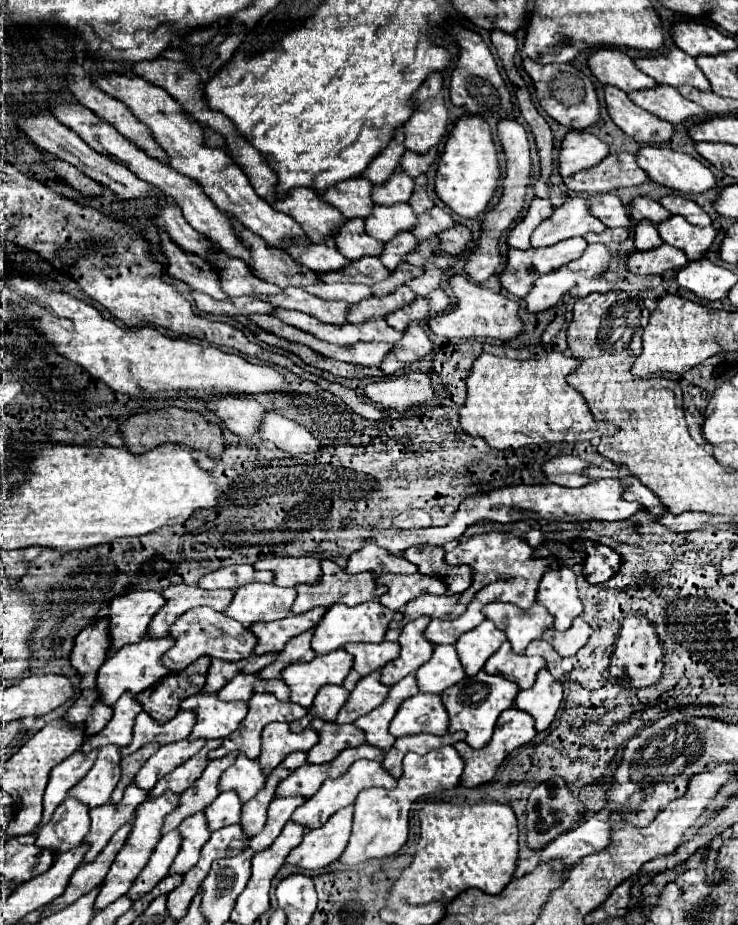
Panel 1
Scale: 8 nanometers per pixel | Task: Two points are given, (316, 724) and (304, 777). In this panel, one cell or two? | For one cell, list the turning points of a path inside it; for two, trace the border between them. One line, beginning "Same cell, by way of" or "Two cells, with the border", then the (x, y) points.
Two cells, with the border (306, 764), (323, 765), (324, 763), (331, 763), (331, 760), (338, 757), (339, 752), (347, 748), (359, 747), (365, 742)

